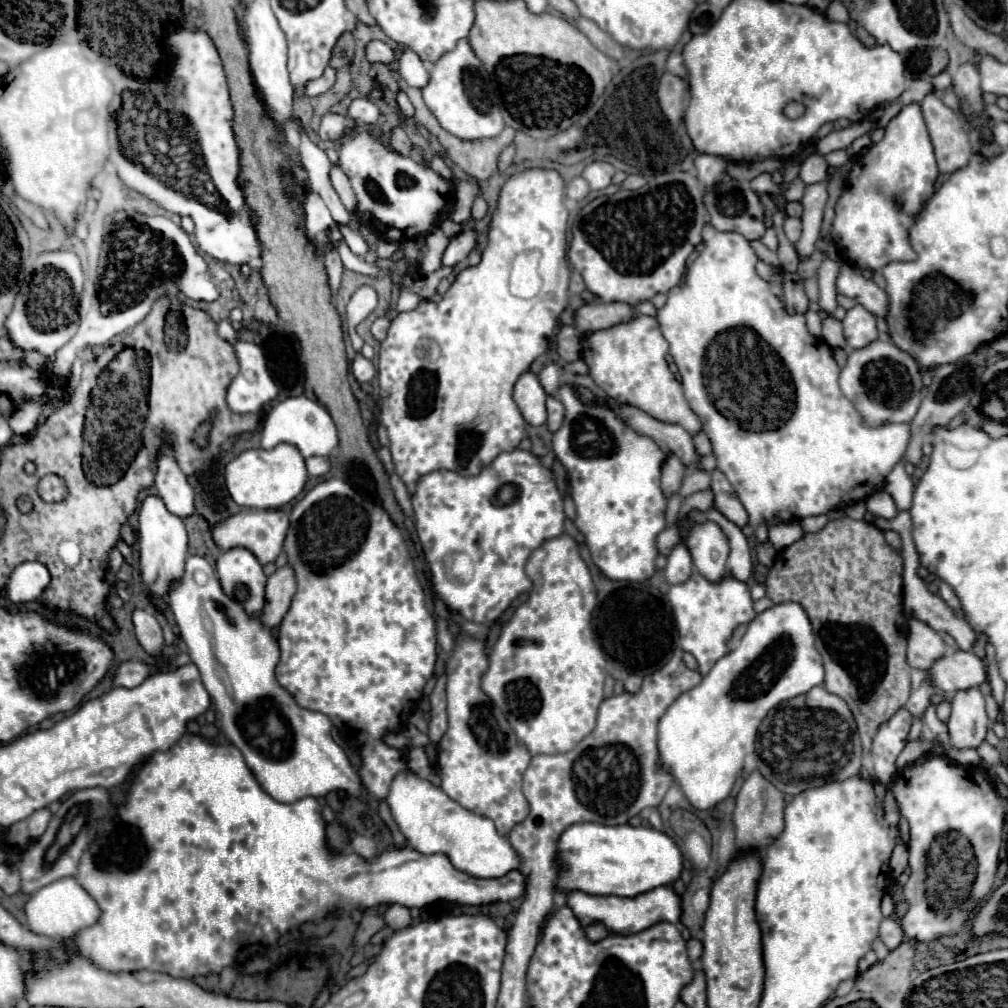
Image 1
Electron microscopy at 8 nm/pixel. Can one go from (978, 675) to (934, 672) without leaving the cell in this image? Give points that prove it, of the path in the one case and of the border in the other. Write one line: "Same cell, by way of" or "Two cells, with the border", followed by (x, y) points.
Same cell, by way of (956, 673)

